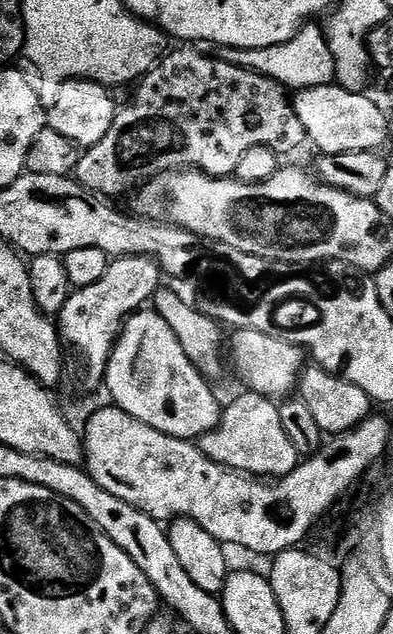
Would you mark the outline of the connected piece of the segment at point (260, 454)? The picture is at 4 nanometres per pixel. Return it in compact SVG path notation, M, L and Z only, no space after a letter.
M244 391L223 408L218 426L197 440L198 448L210 460L244 475L264 479L282 478L298 467L300 456L280 422L278 407L265 395Z

